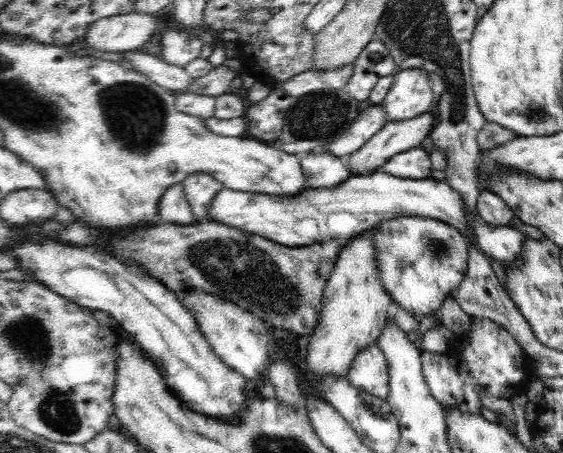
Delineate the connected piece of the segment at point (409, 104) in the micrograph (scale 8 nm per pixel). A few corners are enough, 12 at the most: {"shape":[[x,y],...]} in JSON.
{"shape":[[400,70],[382,107],[388,121],[435,107],[428,72]]}

